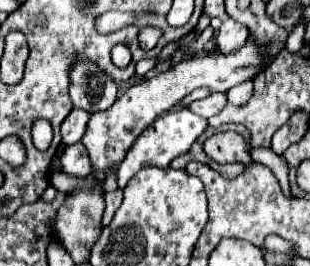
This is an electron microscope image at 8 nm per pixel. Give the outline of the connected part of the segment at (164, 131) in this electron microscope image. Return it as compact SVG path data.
M181 108L181 110L175 110L175 112L167 112L161 118L157 118L143 134L139 134L139 138L133 142L131 150L127 152L127 156L119 164L119 172L117 172L119 188L125 188L127 182L137 174L137 170L143 164L167 168L173 158L177 158L179 154L185 154L191 148L191 144L205 132L207 126L209 126L207 124L207 118L193 114L189 108Z

